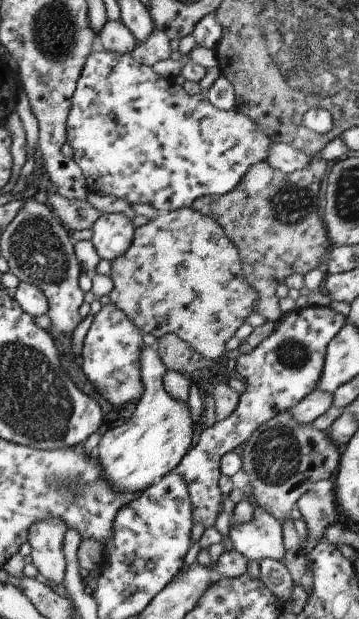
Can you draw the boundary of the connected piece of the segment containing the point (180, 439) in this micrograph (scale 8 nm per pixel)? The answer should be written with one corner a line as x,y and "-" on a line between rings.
146,339
139,358
143,393
123,424
106,431
94,449
103,468
103,477
113,491
133,493
146,490
170,473
194,443
200,424
192,422
186,403
173,400
163,389
161,378
166,370
152,341

